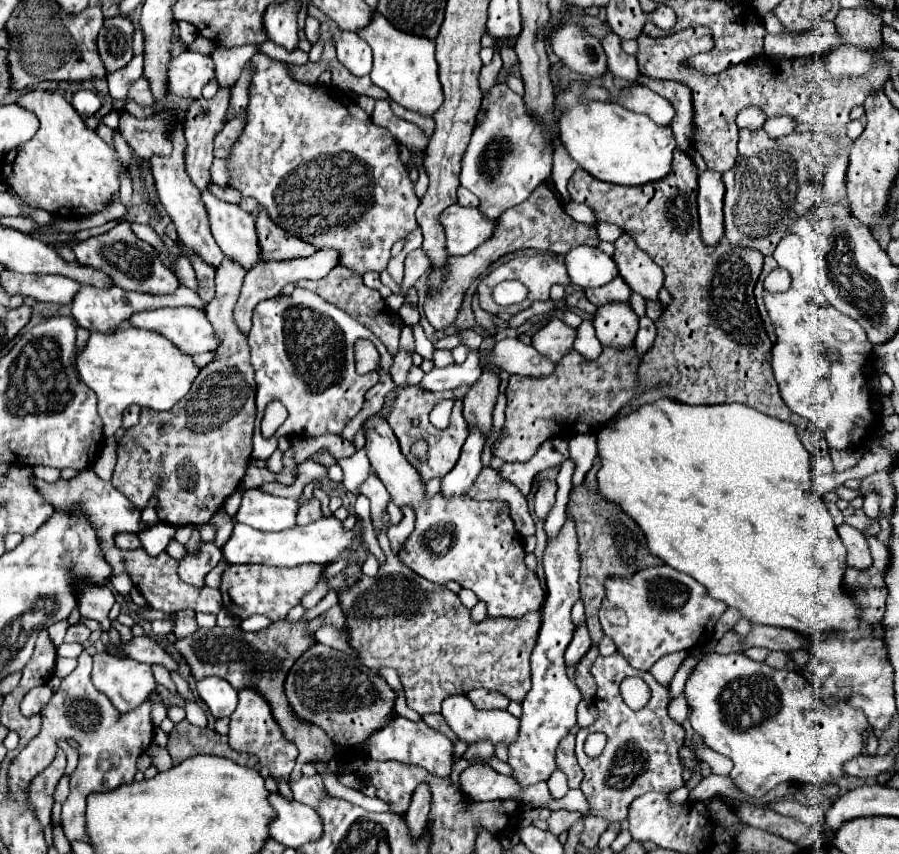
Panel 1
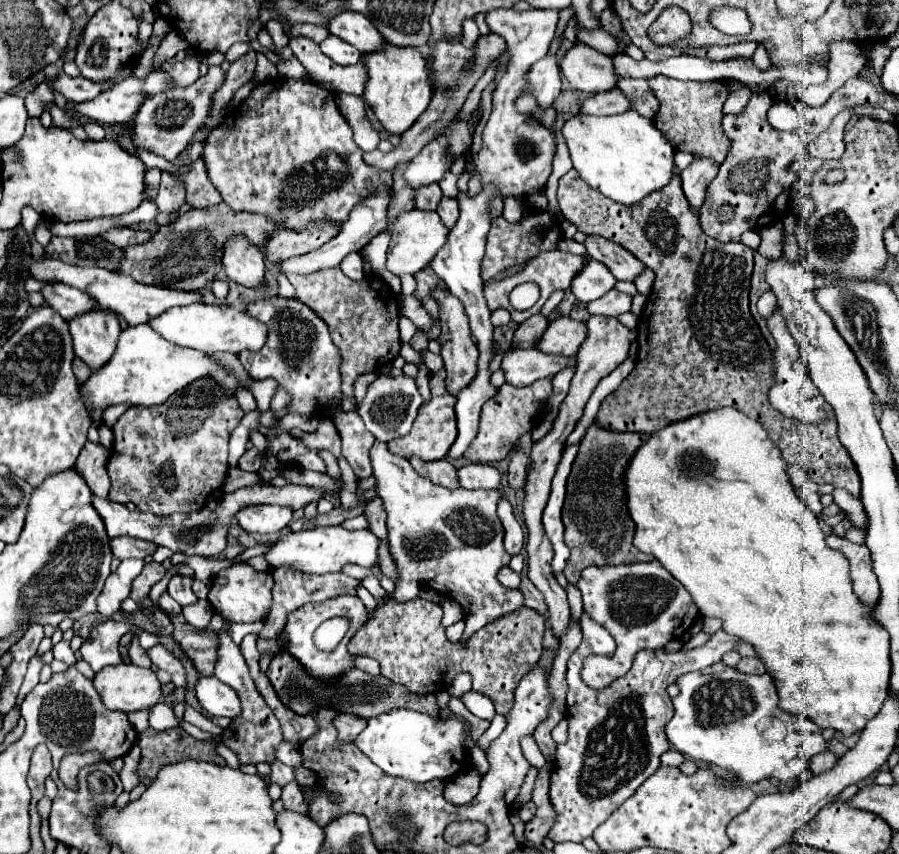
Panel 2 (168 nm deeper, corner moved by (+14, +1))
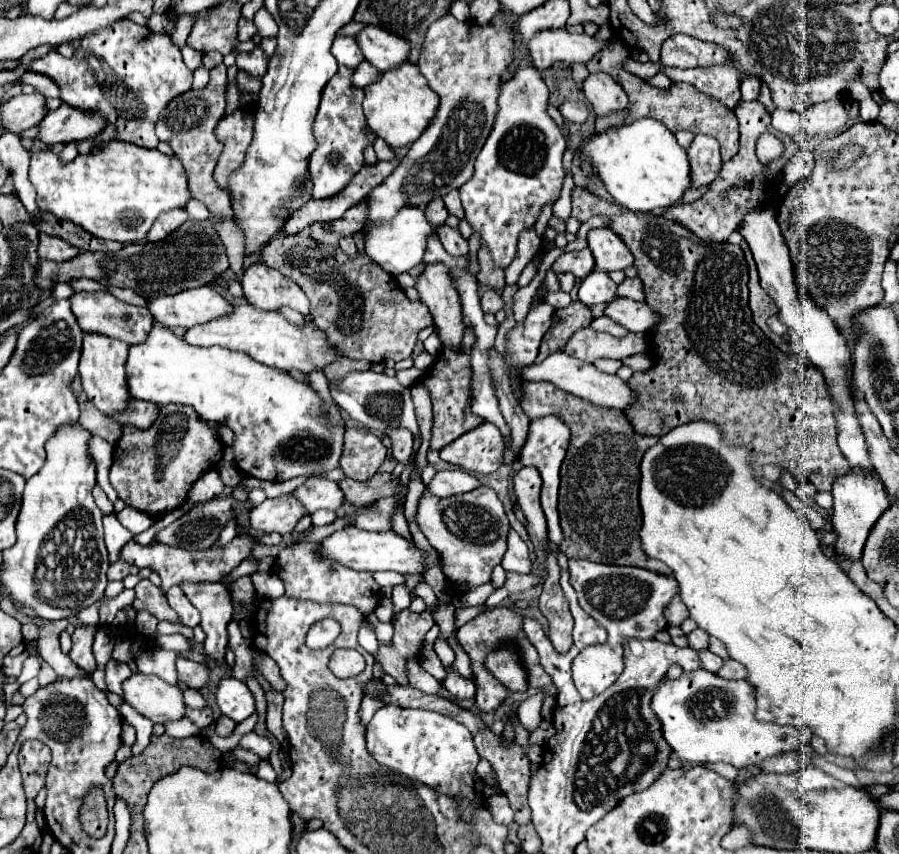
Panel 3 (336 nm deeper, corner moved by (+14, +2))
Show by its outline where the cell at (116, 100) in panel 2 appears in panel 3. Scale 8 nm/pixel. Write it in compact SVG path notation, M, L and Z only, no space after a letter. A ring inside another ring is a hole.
M63 103L59 109L49 111L45 115L45 119L41 121L39 139L51 145L81 141L91 135L97 135L105 125L107 119L101 113L97 115L97 111L81 111Z

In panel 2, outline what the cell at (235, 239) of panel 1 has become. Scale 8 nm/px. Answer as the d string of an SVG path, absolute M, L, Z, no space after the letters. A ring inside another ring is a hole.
M243 236L229 240L223 256L223 268L229 280L239 282L253 290L263 290L267 286L265 278L265 256L261 248L253 246Z

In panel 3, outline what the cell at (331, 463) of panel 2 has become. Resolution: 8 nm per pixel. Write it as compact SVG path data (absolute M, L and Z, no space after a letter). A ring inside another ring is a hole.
M377 473L365 483L345 477L338 484L344 493L345 501L355 507L361 507L361 505L379 501L381 497L399 493L399 481L393 481L389 473Z

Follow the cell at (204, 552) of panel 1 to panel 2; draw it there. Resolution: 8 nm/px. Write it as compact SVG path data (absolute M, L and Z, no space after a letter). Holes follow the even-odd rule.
M173 576L171 582L169 582L169 588L167 592L171 594L171 598L175 602L179 602L181 606L189 606L189 604L195 604L197 602L197 596L191 592L191 582L193 578L187 578L187 576Z

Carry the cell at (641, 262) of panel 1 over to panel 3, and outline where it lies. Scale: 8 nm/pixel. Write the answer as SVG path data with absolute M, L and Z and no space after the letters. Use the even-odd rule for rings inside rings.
M609 227L591 229L587 239L589 239L589 249L595 257L597 271L611 273L611 271L623 271L633 265L635 259L631 251Z

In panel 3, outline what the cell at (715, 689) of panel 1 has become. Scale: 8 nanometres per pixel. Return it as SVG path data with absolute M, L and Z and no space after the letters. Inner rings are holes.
M697 669L691 673L683 673L677 681L667 681L663 679L657 687L657 693L653 695L651 703L655 715L661 721L663 727L663 737L675 751L675 755L683 763L691 765L703 765L703 763L713 763L713 761L723 761L729 763L737 769L743 767L759 767L765 759L795 751L803 745L807 745L813 737L809 729L793 727L793 725L777 725L777 723L765 723L755 717L755 687L743 679L743 681L729 681L723 679L715 673L709 673L705 669Z

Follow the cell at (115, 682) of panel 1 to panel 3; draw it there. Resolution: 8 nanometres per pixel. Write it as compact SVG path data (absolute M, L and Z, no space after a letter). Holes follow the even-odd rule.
M133 673L123 681L123 699L153 723L165 723L185 715L185 703L179 687L169 685L157 675Z

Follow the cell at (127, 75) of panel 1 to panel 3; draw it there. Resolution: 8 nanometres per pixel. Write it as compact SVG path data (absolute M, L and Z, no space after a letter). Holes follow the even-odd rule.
M27 71L27 73L21 77L21 81L33 85L33 87L35 87L41 95L45 95L45 97L59 97L59 95L61 95L61 89L57 87L57 83L55 83L53 79L49 79L47 75Z

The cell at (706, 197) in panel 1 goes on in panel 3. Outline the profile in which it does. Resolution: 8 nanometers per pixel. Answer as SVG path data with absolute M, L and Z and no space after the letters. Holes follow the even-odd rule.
M695 135L695 141L687 149L691 165L691 183L689 189L701 189L709 185L721 171L719 143L707 135Z

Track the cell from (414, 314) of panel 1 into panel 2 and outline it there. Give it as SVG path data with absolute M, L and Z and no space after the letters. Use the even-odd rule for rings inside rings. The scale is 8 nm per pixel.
M403 344L403 348L401 348L401 356L405 358L405 362L415 364L417 368L421 368L421 354L415 352L415 350L411 348L411 344Z

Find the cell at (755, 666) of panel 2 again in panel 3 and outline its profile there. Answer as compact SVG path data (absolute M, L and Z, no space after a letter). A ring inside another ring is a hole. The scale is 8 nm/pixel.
M729 659L729 661L725 661L725 665L717 671L717 675L725 677L725 679L745 679L745 677L747 677L747 669L741 667L739 661Z

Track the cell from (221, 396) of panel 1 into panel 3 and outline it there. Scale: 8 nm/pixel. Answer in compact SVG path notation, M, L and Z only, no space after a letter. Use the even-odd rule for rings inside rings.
M159 405L159 415L149 429L137 429L133 425L121 427L121 437L113 449L113 467L109 471L111 487L117 491L119 499L123 499L129 507L135 507L151 517L163 517L175 509L179 509L189 495L193 483L211 467L215 467L223 457L223 443L219 439L219 431L197 415L197 411L189 405Z

